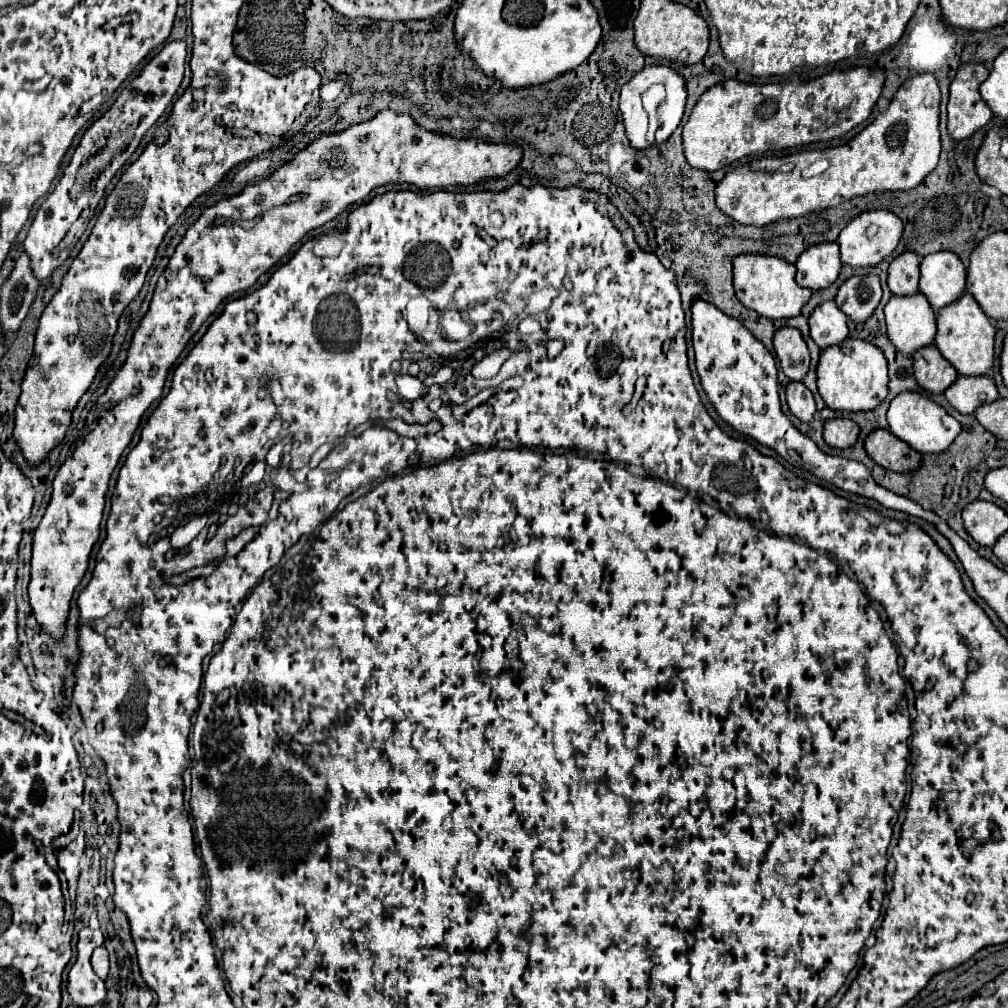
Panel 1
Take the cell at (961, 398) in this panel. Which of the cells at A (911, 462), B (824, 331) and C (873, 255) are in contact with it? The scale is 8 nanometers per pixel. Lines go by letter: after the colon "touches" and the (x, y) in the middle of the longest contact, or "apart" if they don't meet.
A: apart
B: apart
C: apart

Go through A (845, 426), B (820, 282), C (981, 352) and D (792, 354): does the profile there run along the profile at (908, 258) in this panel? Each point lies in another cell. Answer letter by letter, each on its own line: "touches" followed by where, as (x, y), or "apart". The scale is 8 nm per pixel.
A: apart
B: apart
C: apart
D: apart

